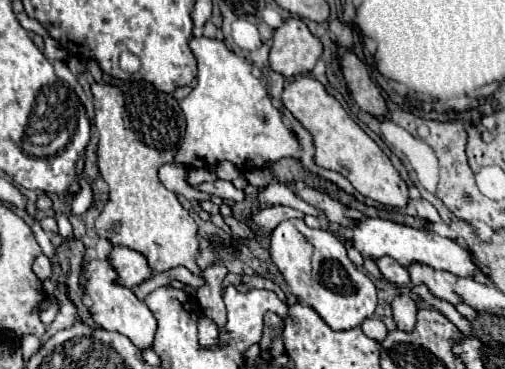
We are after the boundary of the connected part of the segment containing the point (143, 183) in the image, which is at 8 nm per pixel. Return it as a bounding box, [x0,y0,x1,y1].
[91,82,228,328]

